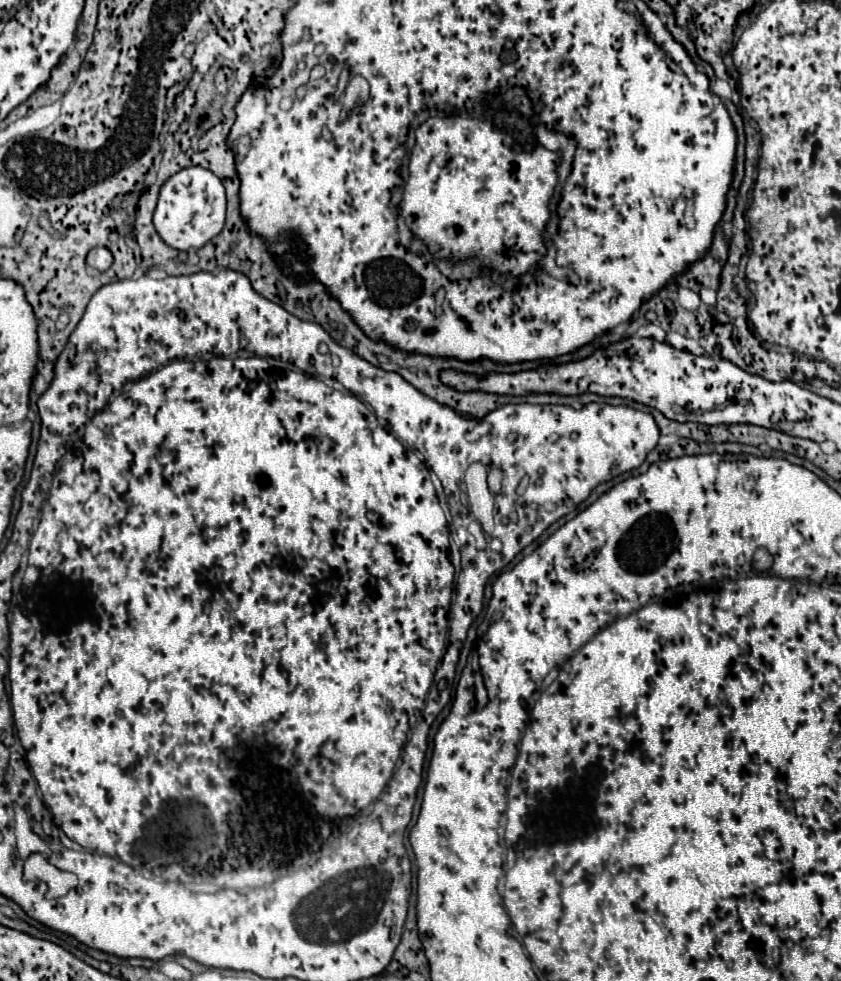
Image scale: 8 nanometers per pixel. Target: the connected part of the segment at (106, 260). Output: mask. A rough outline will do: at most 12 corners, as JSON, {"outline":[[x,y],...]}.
{"outline":[[105,246],[87,254],[87,264],[95,270],[107,270],[113,254]]}

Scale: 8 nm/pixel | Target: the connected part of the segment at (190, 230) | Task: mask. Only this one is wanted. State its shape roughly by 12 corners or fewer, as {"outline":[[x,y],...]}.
{"outline":[[199,166],[173,174],[153,214],[177,250],[225,224],[225,188]]}

